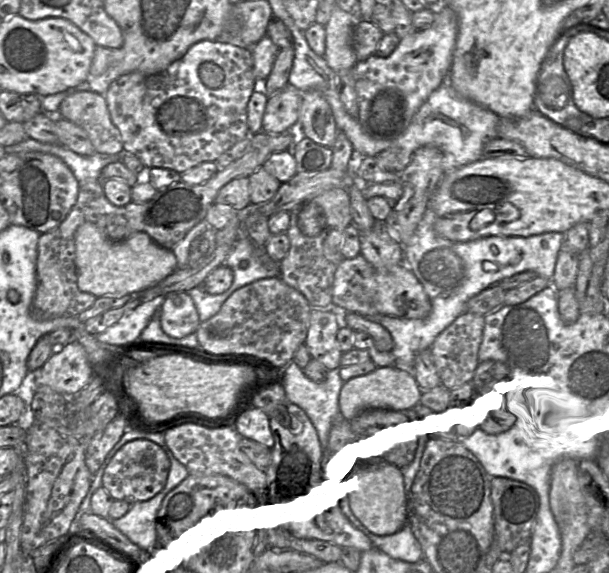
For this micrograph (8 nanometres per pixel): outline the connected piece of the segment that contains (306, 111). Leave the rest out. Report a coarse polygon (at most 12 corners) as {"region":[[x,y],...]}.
{"region":[[317,91],[301,93],[301,133],[332,149],[338,129]]}

